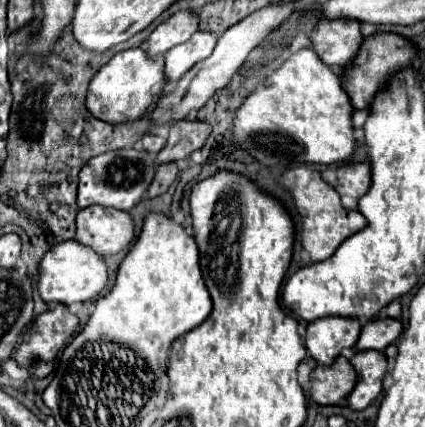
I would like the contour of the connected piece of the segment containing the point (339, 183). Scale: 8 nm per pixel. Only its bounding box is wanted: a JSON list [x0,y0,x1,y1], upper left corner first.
[321,163,371,209]

